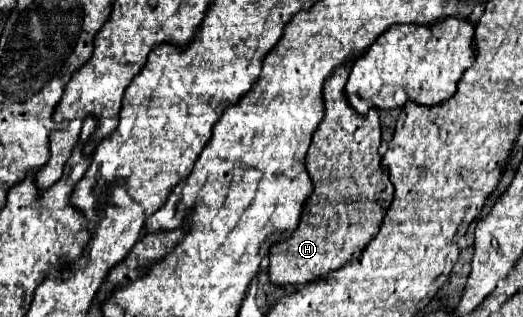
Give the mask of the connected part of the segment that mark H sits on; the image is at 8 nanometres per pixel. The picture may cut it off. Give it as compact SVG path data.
M351 62L339 66L323 84L323 98L325 98L325 118L319 124L313 144L307 154L307 172L313 182L313 192L309 200L305 200L305 208L301 212L299 226L293 230L293 234L279 244L273 244L269 250L269 276L275 284L307 284L319 276L325 276L333 270L343 268L361 252L365 246L377 236L381 220L391 204L393 186L389 180L389 174L381 162L379 156L379 144L381 144L381 126L379 126L379 110L373 108L365 116L357 114L345 96L345 82L351 70Z

